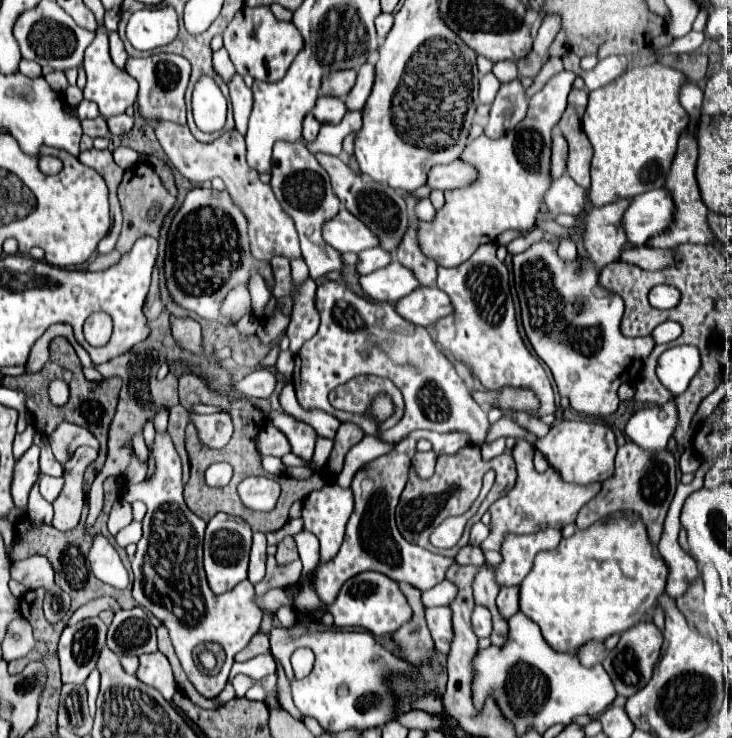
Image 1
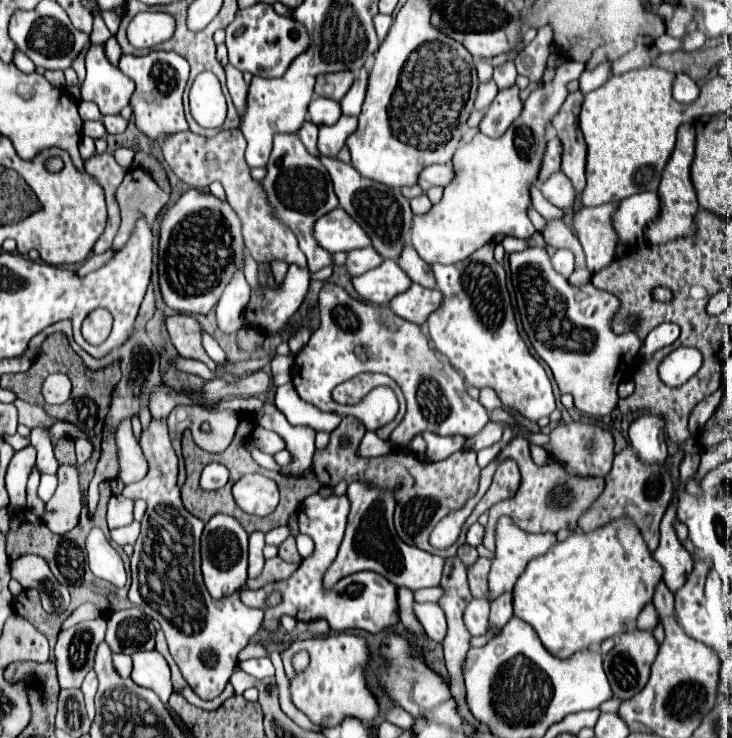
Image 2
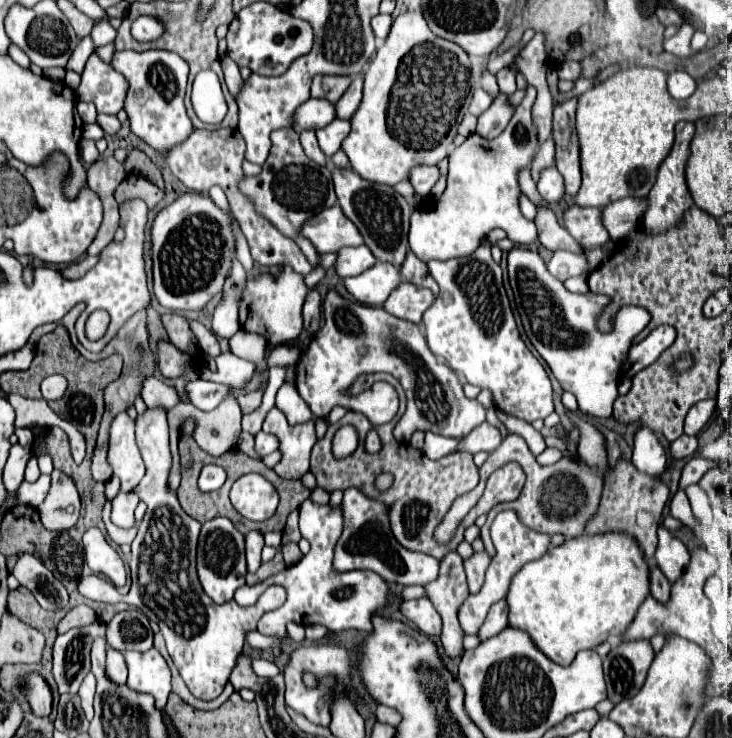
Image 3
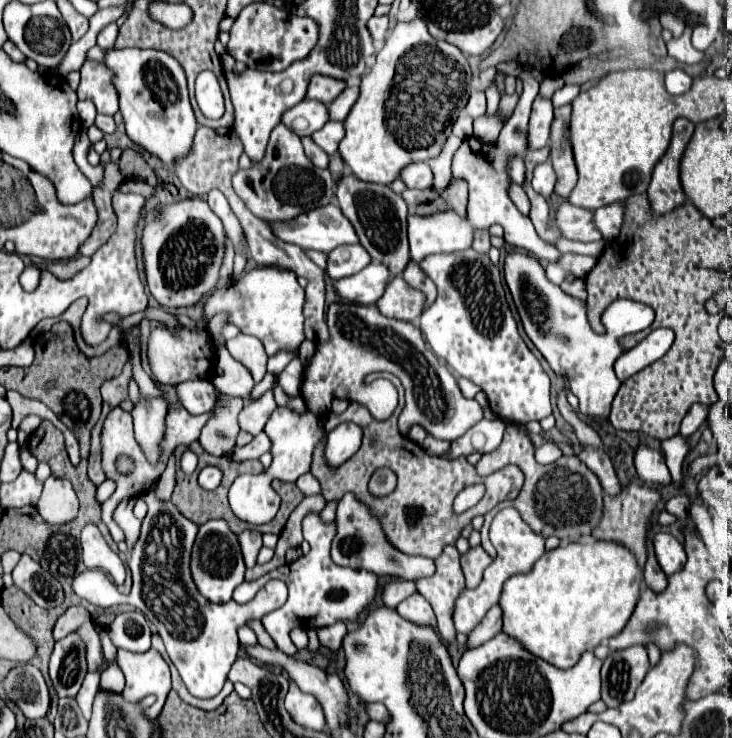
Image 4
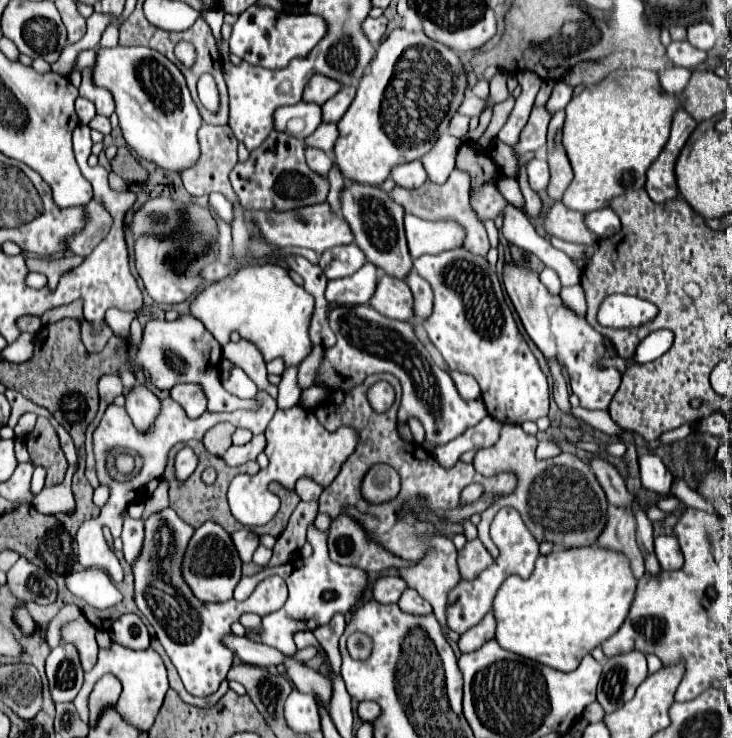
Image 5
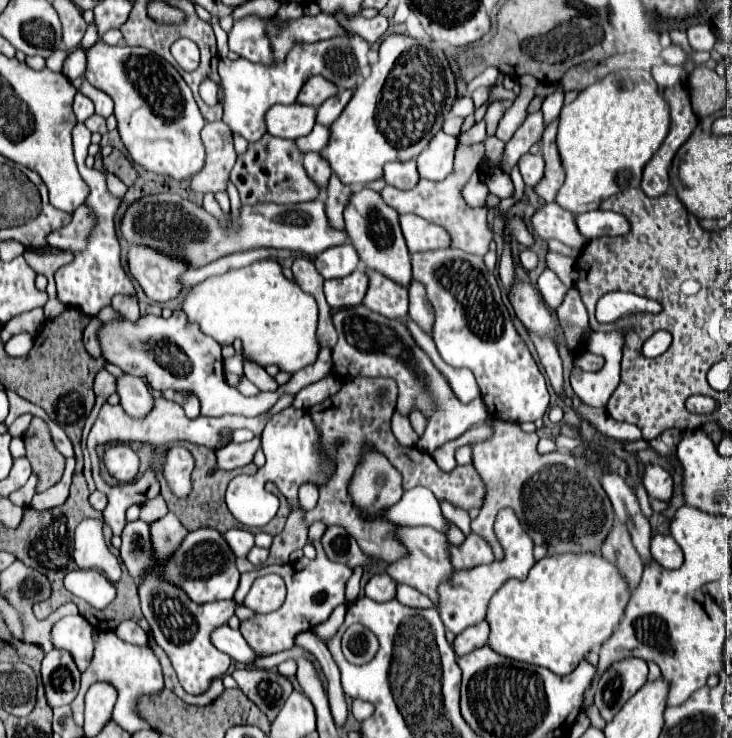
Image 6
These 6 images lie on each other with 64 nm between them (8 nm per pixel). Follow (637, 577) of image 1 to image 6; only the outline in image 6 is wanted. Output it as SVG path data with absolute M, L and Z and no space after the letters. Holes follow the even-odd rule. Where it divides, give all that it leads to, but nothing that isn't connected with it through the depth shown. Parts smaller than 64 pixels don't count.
M564 554L546 556L538 560L526 580L508 580L490 600L486 622L490 626L488 646L510 660L518 660L532 666L548 668L550 672L564 676L570 674L578 662L594 648L602 646L608 636L618 628L618 622L628 604L628 584L620 580L616 564L608 564L600 554Z

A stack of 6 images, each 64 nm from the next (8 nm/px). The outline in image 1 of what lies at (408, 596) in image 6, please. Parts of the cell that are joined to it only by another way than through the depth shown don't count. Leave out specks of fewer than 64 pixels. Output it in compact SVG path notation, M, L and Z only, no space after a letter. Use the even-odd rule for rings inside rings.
M436 606L436 608L424 608L424 618L428 624L428 630L432 634L434 646L446 656L448 644L452 640L452 622L448 606Z

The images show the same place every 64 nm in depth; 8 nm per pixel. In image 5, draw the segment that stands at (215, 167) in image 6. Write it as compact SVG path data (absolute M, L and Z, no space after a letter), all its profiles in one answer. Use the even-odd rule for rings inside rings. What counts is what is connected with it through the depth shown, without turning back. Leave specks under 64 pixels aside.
M204 124L200 128L200 132L198 132L198 140L200 140L202 156L200 156L200 160L198 160L198 164L194 168L188 168L188 172L180 174L182 182L184 182L184 188L192 196L204 196L206 192L222 192L230 202L234 202L236 196L234 196L234 190L230 186L228 174L232 172L232 168L238 162L238 152L236 152L238 140L236 140L236 136L232 136L232 130L228 126Z

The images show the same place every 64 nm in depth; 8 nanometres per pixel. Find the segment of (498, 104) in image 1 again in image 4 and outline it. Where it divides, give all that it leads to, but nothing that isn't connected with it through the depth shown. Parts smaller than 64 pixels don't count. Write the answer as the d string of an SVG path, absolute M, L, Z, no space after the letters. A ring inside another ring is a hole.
M498 114L494 116L480 116L474 120L474 136L480 138L482 142L496 142L496 136L502 130L502 122L498 118Z

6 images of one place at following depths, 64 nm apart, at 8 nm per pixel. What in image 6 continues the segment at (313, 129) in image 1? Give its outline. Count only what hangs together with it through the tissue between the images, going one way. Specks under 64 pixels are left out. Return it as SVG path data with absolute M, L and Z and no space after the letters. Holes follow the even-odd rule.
M316 152L304 154L302 164L304 164L304 170L306 170L308 178L310 178L320 190L326 190L328 180L330 180L330 174L332 174L332 170L328 168L328 164L324 164L324 160L320 160L320 156L318 156Z

